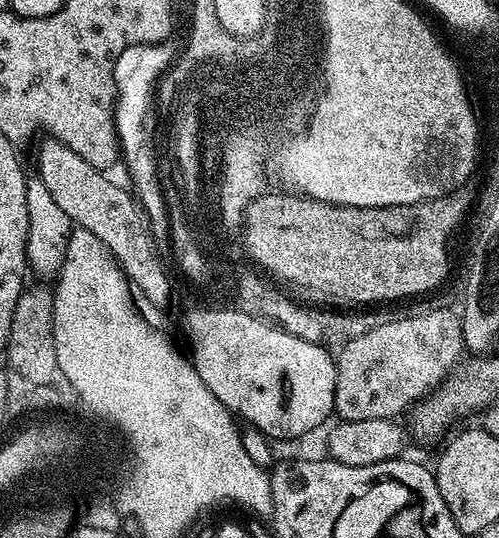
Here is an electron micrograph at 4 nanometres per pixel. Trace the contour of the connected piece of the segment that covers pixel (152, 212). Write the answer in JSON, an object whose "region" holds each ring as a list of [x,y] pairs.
{"region":[[[174,41],[152,42],[141,45],[131,45],[121,52],[114,64],[114,84],[115,84],[115,127],[117,128],[120,155],[127,168],[134,197],[143,211],[144,218],[147,219],[147,226],[150,228],[150,234],[154,238],[154,244],[158,248],[160,257],[167,260],[173,256],[173,247],[171,247],[171,235],[169,233],[169,218],[164,200],[164,194],[160,180],[158,179],[159,152],[155,150],[155,112],[153,110],[153,92],[155,84],[161,74],[176,61],[179,48],[175,46]]]}

